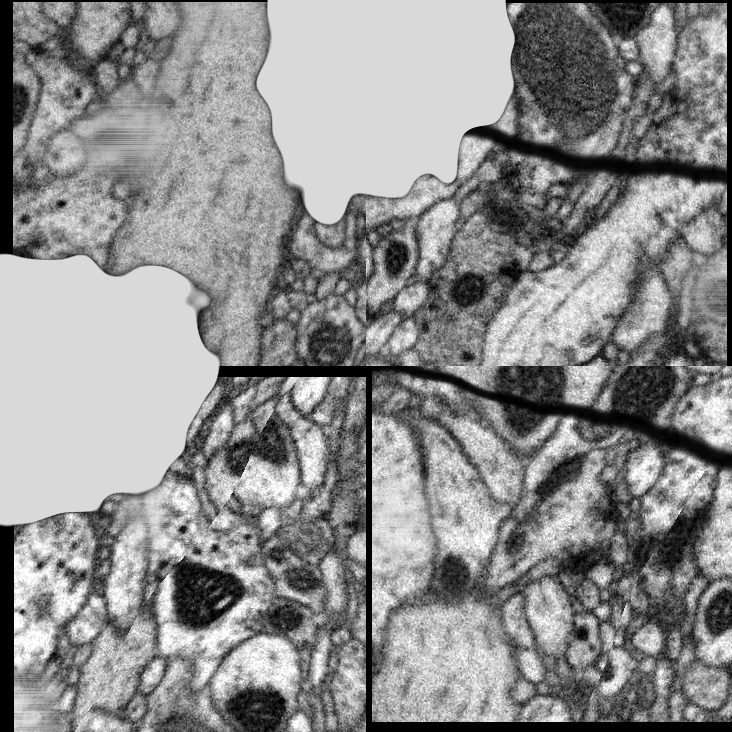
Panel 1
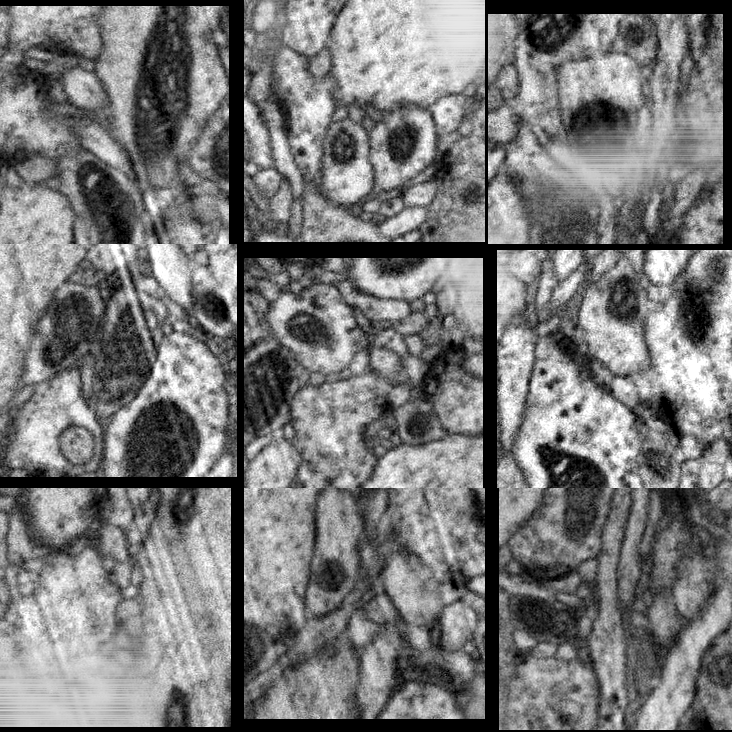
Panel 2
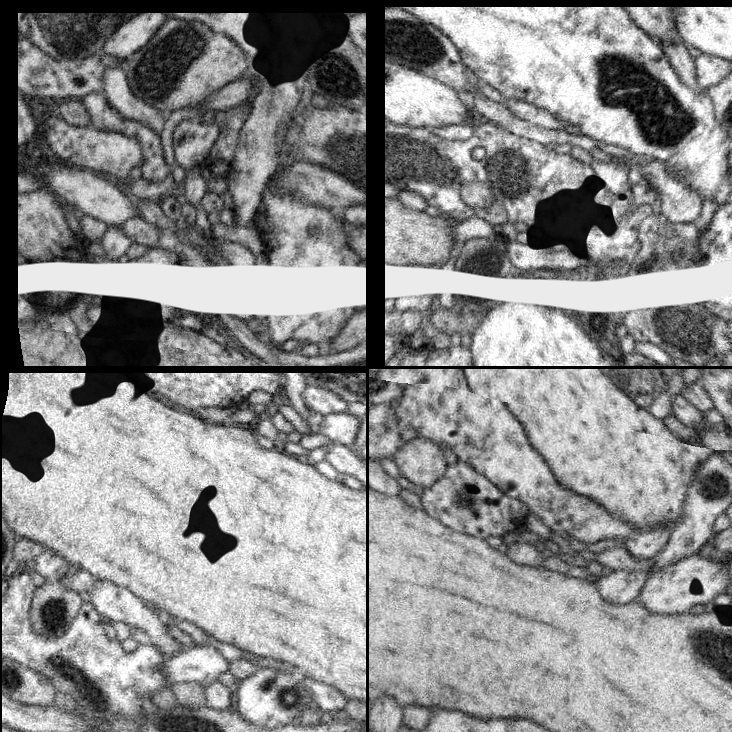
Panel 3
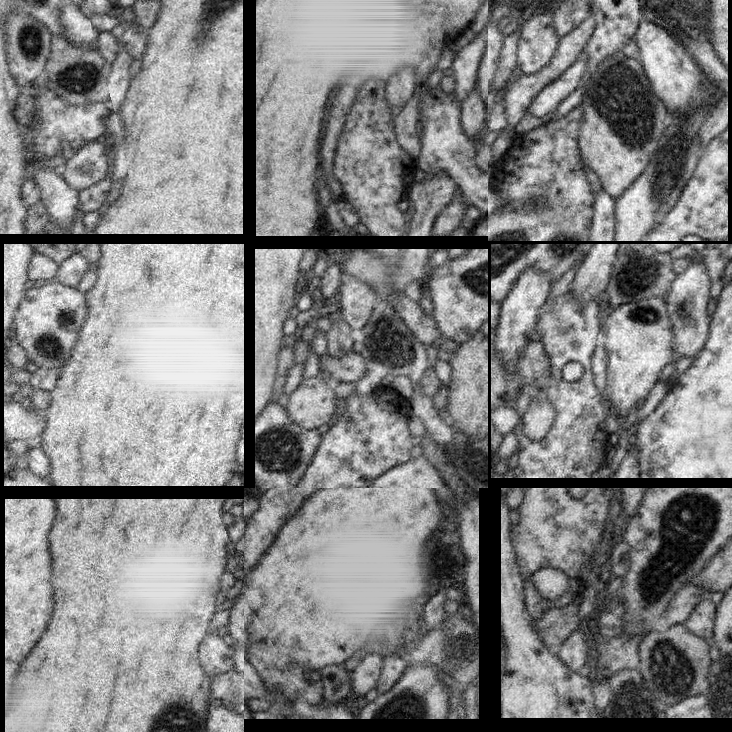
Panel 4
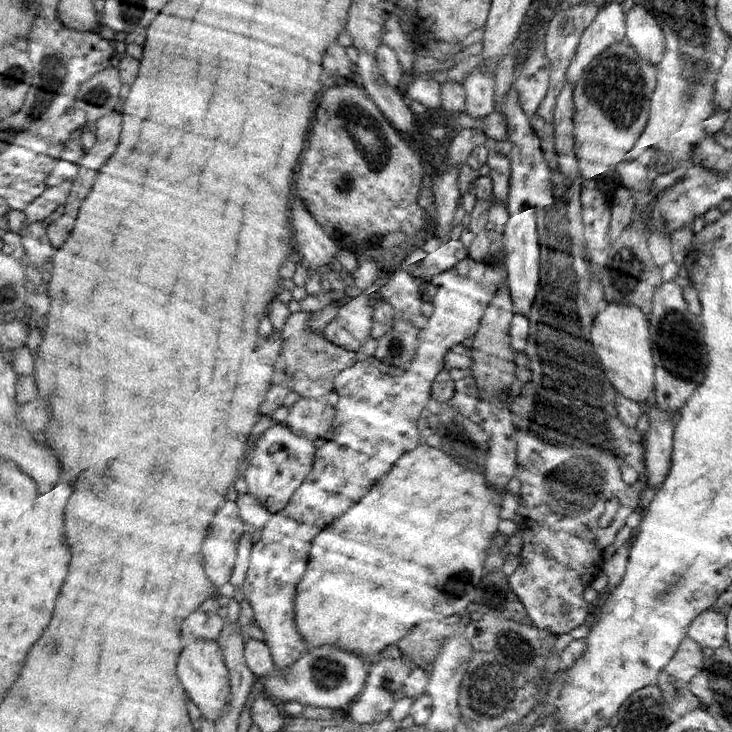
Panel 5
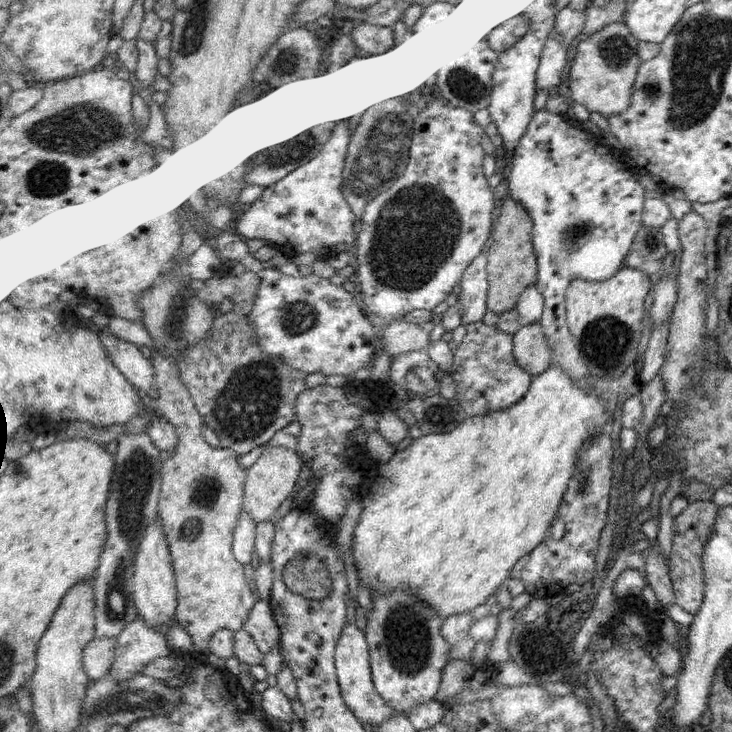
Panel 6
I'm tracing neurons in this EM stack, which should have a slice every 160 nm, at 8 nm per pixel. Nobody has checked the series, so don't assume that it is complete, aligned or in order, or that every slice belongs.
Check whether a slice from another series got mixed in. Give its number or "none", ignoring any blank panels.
none

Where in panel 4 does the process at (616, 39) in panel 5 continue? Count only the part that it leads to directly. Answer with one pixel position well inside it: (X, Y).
(548, 102)

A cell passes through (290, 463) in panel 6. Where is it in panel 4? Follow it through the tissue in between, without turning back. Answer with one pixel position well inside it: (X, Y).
(313, 406)

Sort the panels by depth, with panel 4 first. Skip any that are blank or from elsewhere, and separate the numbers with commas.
4, 3, 5, 1, 2, 6

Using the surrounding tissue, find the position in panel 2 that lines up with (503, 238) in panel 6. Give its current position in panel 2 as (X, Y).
(503, 478)

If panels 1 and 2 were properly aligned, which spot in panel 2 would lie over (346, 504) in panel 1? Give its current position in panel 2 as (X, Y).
(710, 392)

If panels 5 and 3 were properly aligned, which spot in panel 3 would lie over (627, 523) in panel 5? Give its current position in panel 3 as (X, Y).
(565, 144)

